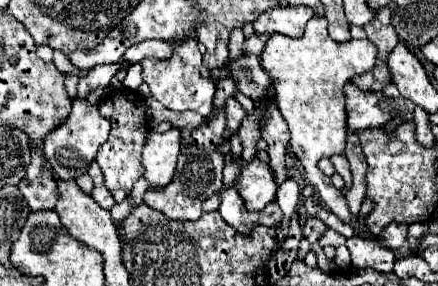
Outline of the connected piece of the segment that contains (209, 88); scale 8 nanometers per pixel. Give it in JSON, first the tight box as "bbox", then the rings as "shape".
{"bbox":[142,38,216,116],"shape":[[[192,38],[188,44],[174,44],[176,52],[168,60],[142,60],[142,78],[150,86],[150,94],[162,102],[170,110],[194,110],[202,116],[210,116],[212,112],[212,98],[216,92],[216,80],[204,78],[200,74],[200,64],[202,64],[202,54],[196,46],[198,42]]]}

